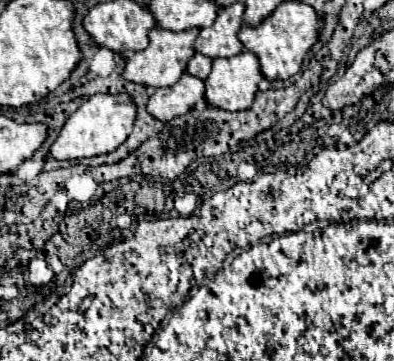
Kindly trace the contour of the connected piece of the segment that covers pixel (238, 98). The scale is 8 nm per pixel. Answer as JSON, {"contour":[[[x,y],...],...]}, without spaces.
{"contour":[[[251,51],[227,59],[215,59],[213,69],[205,79],[205,99],[209,105],[227,111],[249,109],[259,91],[261,79],[259,59]]]}

